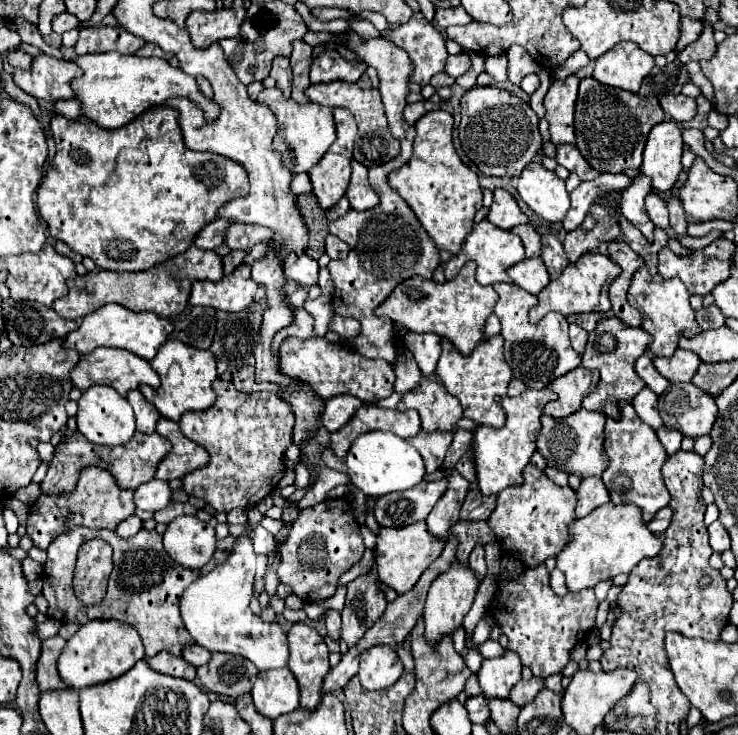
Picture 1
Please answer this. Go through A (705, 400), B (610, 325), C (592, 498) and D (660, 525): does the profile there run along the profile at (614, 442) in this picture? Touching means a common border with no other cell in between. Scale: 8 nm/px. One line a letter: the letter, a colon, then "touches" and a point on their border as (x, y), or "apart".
A: touches (661, 443)
B: touches (619, 409)
C: touches (605, 488)
D: touches (657, 512)

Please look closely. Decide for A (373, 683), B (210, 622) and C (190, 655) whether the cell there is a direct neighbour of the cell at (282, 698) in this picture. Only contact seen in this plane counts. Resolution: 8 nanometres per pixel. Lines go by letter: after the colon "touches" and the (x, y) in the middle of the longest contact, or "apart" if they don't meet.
A: apart
B: touches (272, 668)
C: apart

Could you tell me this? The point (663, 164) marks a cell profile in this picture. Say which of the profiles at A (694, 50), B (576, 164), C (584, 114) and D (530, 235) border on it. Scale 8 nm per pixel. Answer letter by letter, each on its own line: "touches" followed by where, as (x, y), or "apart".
A: apart
B: apart
C: touches (646, 140)
D: apart

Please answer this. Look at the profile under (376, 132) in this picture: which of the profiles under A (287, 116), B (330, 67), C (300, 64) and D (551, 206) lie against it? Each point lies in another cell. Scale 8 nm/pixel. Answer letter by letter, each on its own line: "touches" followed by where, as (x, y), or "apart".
A: touches (321, 104)
B: touches (333, 81)
C: touches (305, 93)
D: apart

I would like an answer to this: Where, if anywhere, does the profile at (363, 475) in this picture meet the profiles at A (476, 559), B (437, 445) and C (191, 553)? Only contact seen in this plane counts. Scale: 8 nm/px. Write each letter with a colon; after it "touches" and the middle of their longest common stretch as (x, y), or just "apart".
A: apart
B: touches (419, 454)
C: apart

